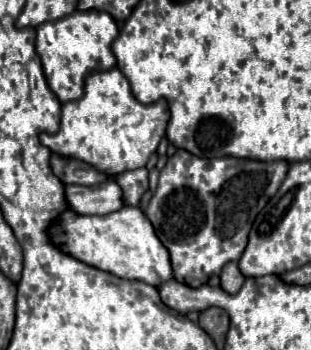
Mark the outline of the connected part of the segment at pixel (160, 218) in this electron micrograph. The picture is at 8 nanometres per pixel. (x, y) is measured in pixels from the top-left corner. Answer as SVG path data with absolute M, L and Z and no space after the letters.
M183 149L169 157L145 215L171 255L173 277L183 285L201 287L211 273L219 275L225 263L237 261L245 251L253 217L277 193L287 169L287 161L263 165L263 161L235 157L201 159Z

